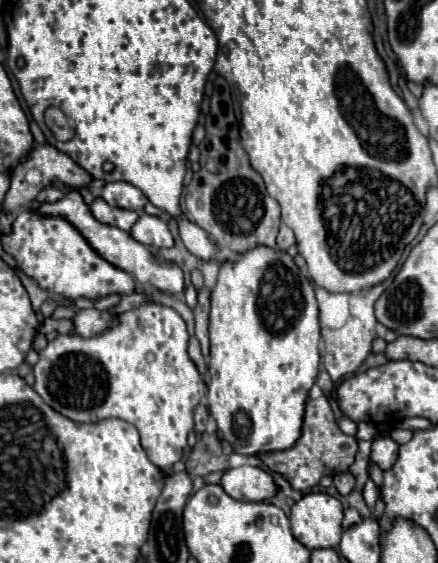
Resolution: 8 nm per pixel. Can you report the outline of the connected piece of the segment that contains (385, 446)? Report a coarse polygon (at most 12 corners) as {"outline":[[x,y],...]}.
{"outline":[[388,437],[372,443],[372,461],[390,469],[398,457],[398,443]]}

